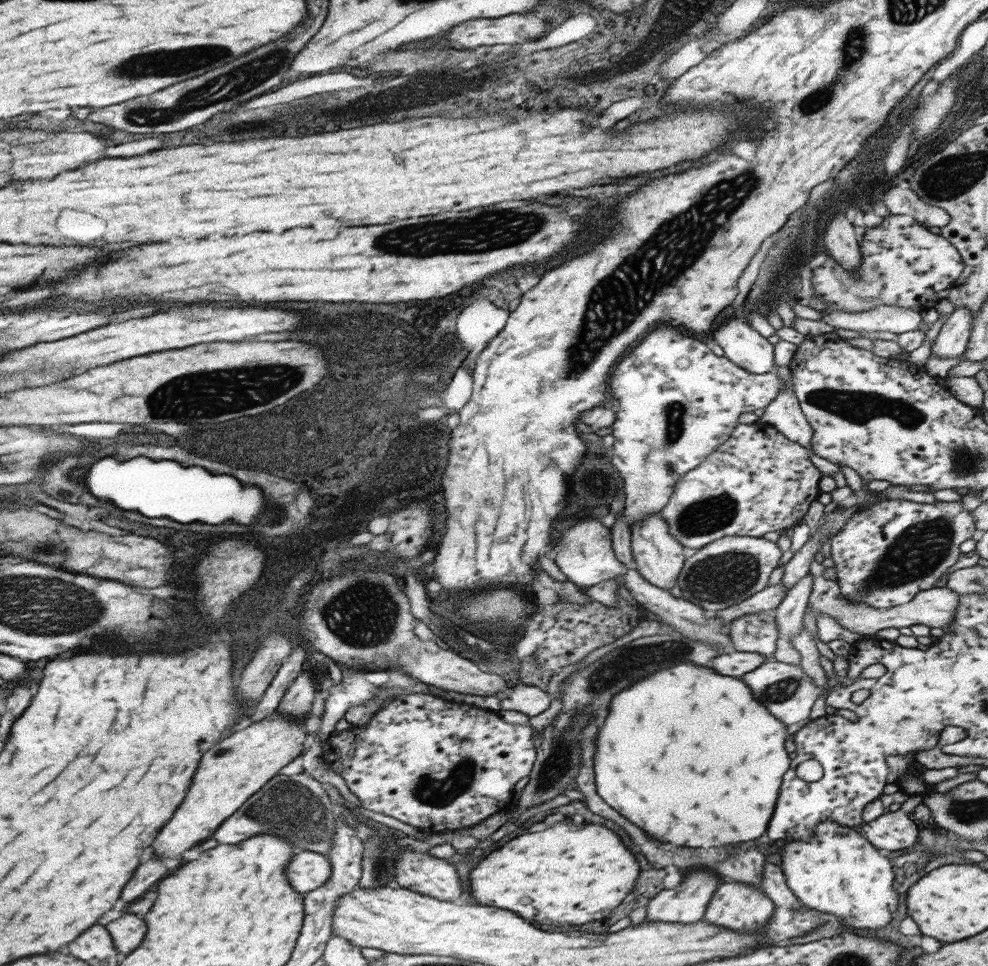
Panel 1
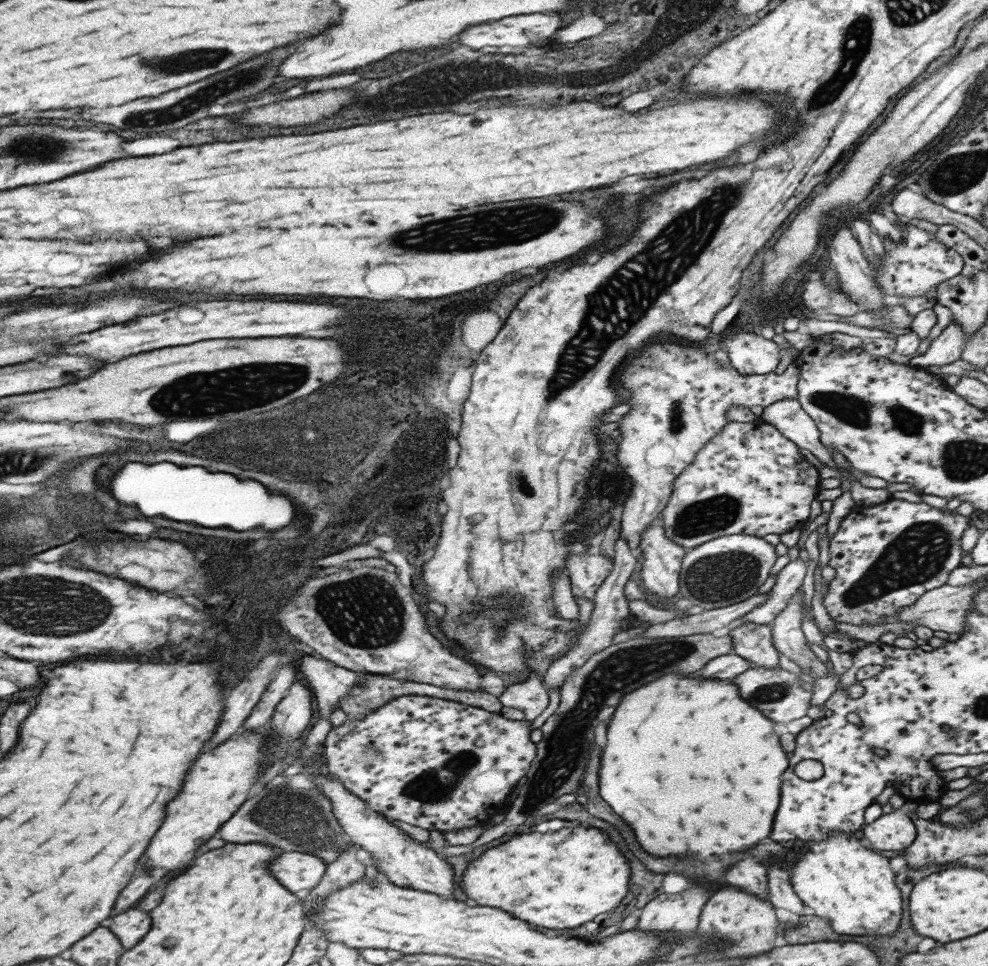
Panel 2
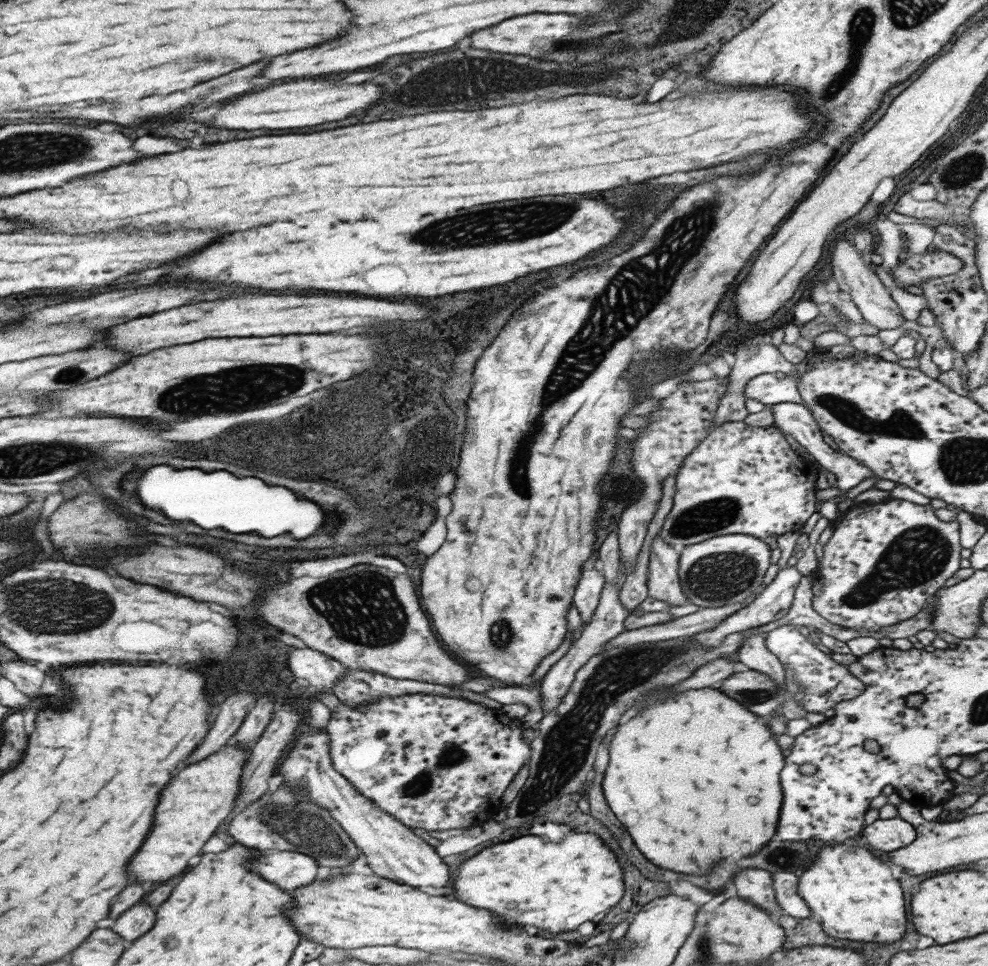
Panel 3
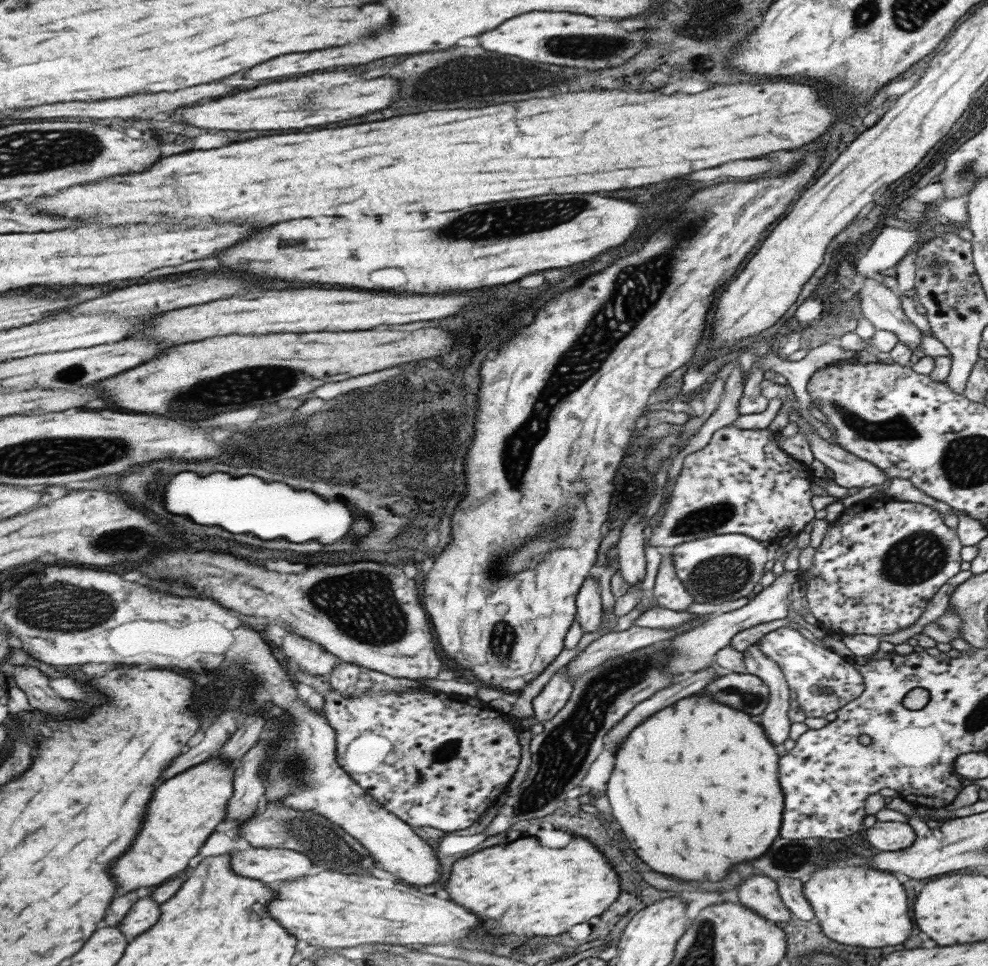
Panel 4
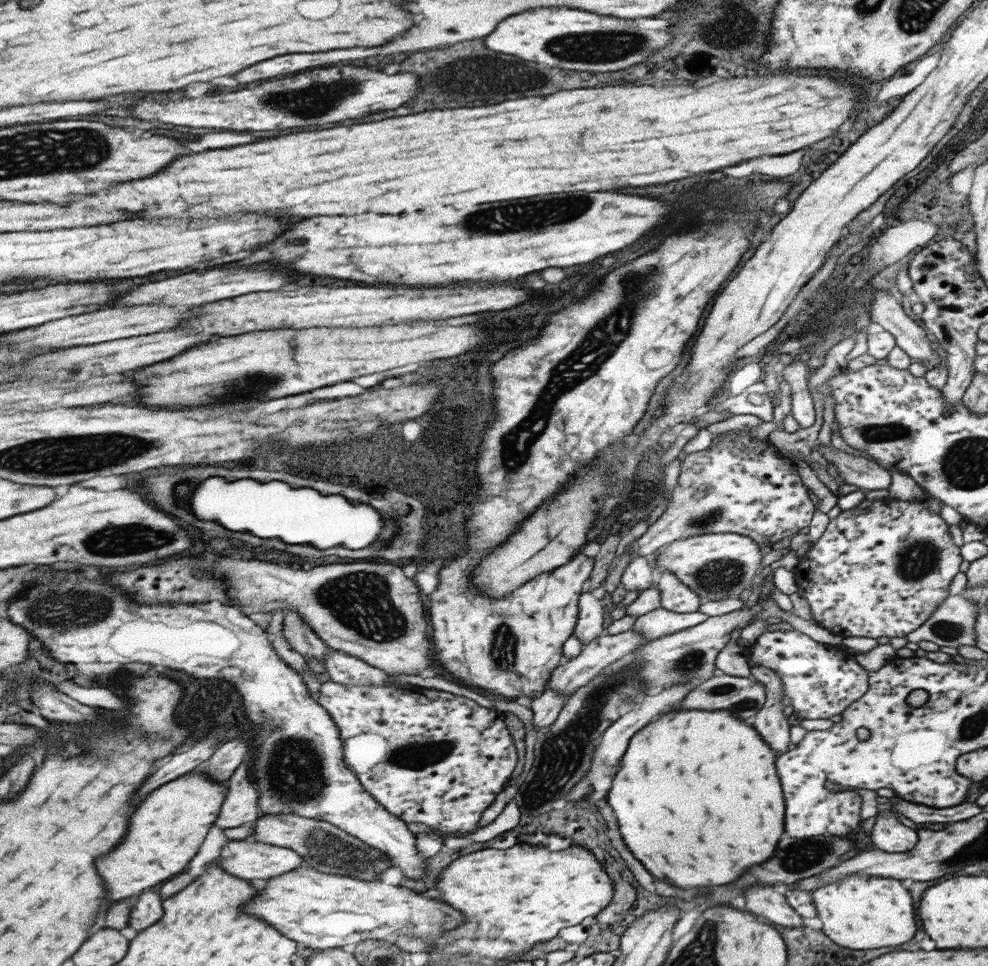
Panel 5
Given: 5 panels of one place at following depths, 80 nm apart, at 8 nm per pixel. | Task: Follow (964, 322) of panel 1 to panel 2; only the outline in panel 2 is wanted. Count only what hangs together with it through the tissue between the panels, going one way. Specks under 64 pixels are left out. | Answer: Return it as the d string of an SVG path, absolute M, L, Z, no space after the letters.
M949 322L931 341L927 351L923 355L911 358L907 366L925 369L929 366L947 366L961 357L964 343L964 332L961 326L955 322Z

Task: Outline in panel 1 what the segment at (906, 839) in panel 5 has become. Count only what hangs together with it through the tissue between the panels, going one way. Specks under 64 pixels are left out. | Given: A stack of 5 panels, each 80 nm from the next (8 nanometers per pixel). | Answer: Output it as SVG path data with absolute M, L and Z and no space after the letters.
M909 795L901 807L865 823L861 828L863 838L879 851L886 853L912 846L918 840L918 829L913 823L911 812L921 804L923 796Z

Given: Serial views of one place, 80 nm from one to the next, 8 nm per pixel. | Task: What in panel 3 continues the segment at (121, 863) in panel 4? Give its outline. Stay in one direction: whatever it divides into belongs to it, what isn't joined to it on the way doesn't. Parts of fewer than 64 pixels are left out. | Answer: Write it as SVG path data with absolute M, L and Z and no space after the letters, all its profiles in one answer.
M225 744L215 754L189 764L183 768L161 792L157 802L157 816L153 818L153 828L143 840L139 852L129 862L129 874L137 882L161 882L187 868L187 860L198 859L205 841L211 837L219 824L233 810L237 793L239 793L241 770L248 758L249 748Z

